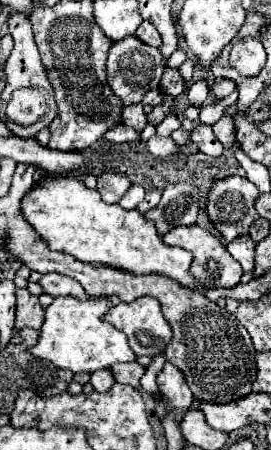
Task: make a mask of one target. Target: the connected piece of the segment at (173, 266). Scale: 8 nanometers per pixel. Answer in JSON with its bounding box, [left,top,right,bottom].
[20,176,200,290]

